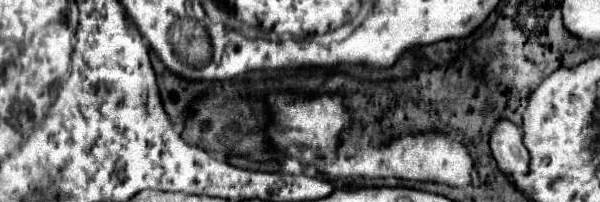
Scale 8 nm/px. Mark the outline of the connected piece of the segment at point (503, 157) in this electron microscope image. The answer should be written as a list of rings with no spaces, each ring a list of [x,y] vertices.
[[[497,119],[495,121],[495,127],[491,131],[491,151],[493,151],[493,157],[499,165],[499,169],[507,177],[511,177],[515,173],[527,173],[527,161],[529,161],[527,149],[525,149],[523,139],[521,139],[521,129],[513,121],[509,121],[509,119]]]

